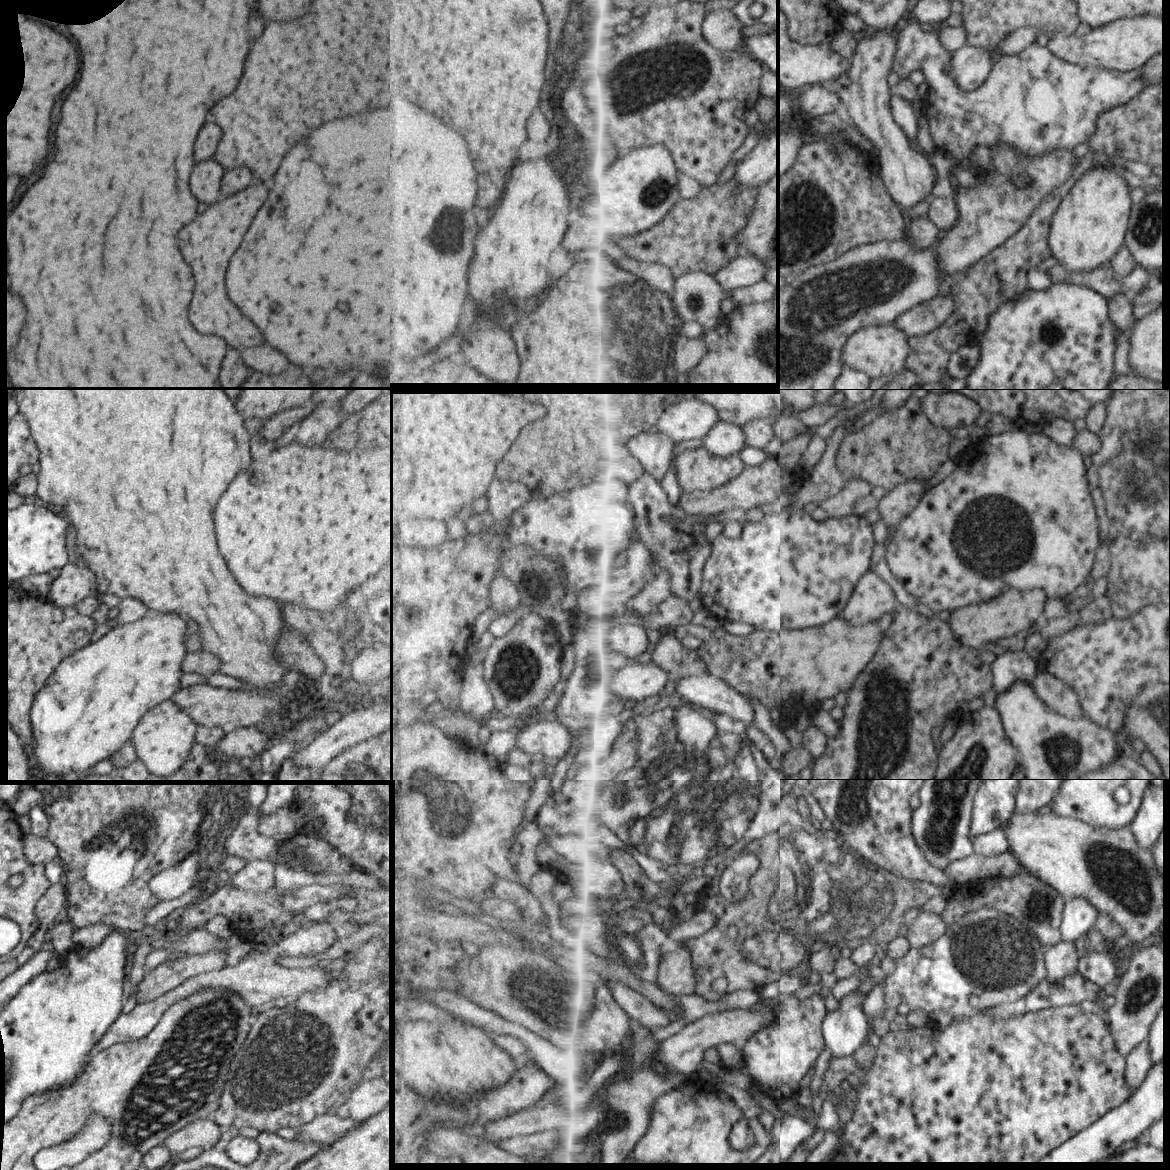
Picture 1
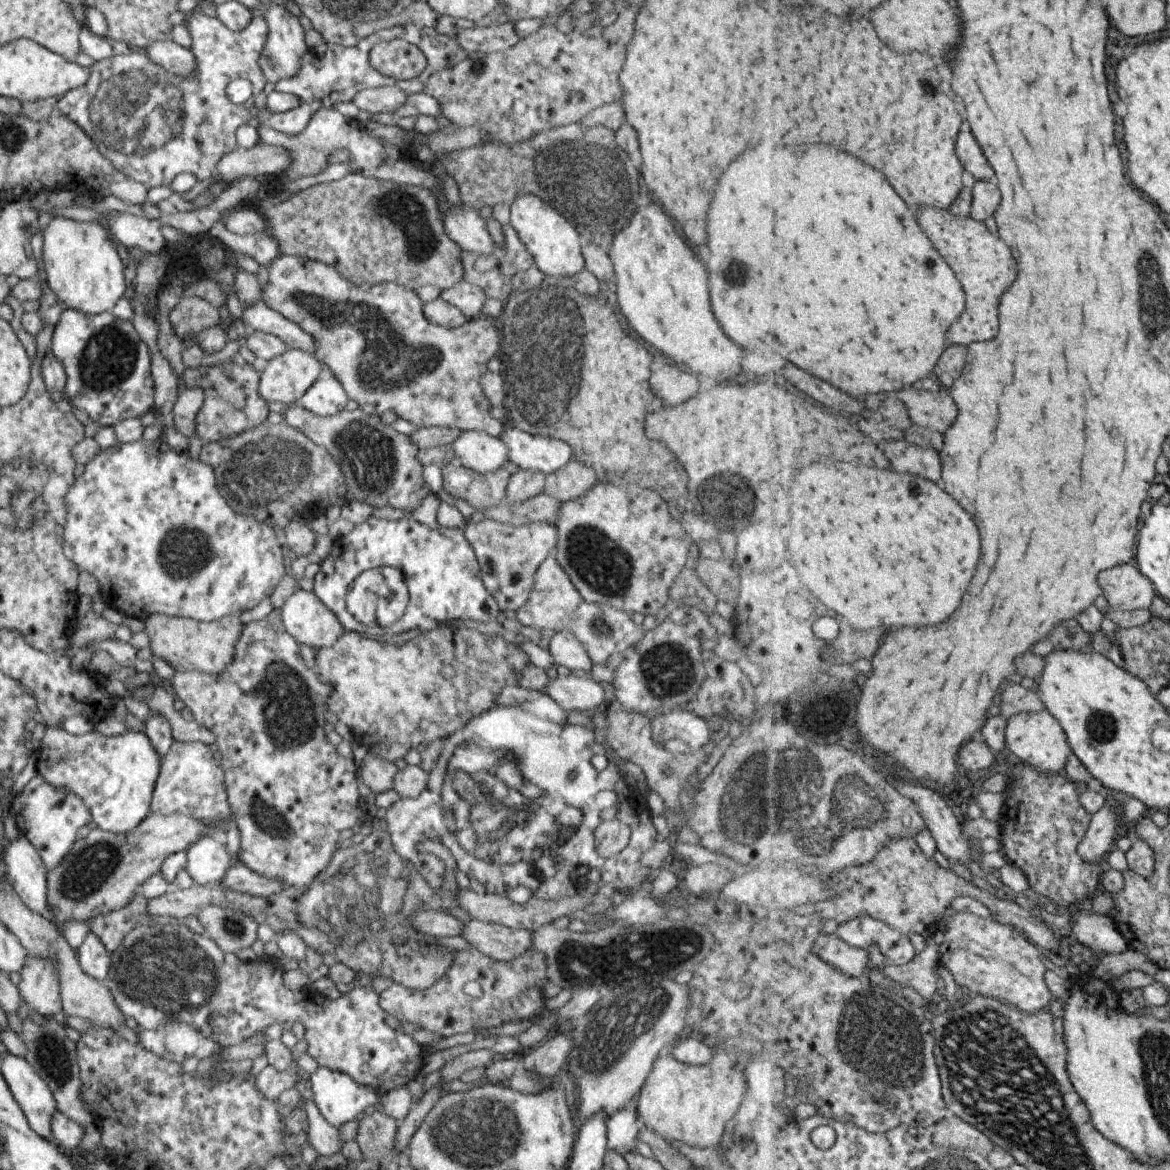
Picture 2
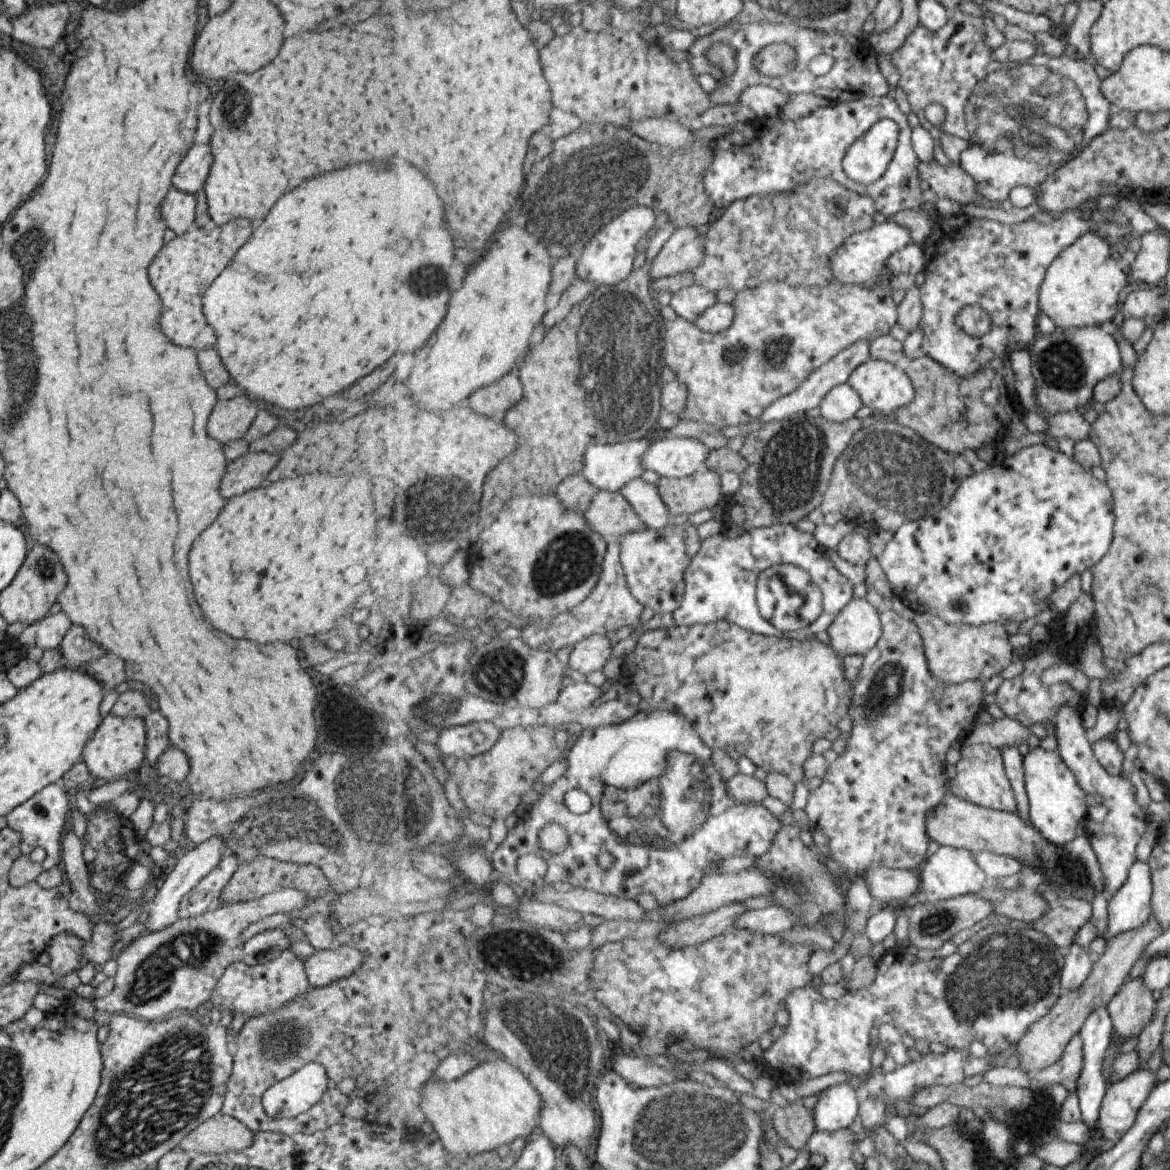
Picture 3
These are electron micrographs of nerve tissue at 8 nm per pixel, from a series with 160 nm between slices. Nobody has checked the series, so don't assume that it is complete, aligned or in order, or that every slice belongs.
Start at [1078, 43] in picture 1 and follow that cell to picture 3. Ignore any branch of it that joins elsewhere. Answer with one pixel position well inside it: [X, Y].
[1149, 80]

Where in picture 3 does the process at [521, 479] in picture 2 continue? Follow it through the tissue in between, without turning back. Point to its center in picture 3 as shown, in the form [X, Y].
[645, 498]

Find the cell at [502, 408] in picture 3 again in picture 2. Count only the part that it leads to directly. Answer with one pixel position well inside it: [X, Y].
[675, 386]

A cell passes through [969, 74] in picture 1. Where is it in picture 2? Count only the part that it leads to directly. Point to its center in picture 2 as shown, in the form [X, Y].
[167, 55]

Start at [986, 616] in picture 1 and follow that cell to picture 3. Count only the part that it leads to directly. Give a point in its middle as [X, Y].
[958, 654]

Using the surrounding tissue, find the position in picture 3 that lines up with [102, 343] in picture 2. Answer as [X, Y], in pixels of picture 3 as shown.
[1067, 343]

